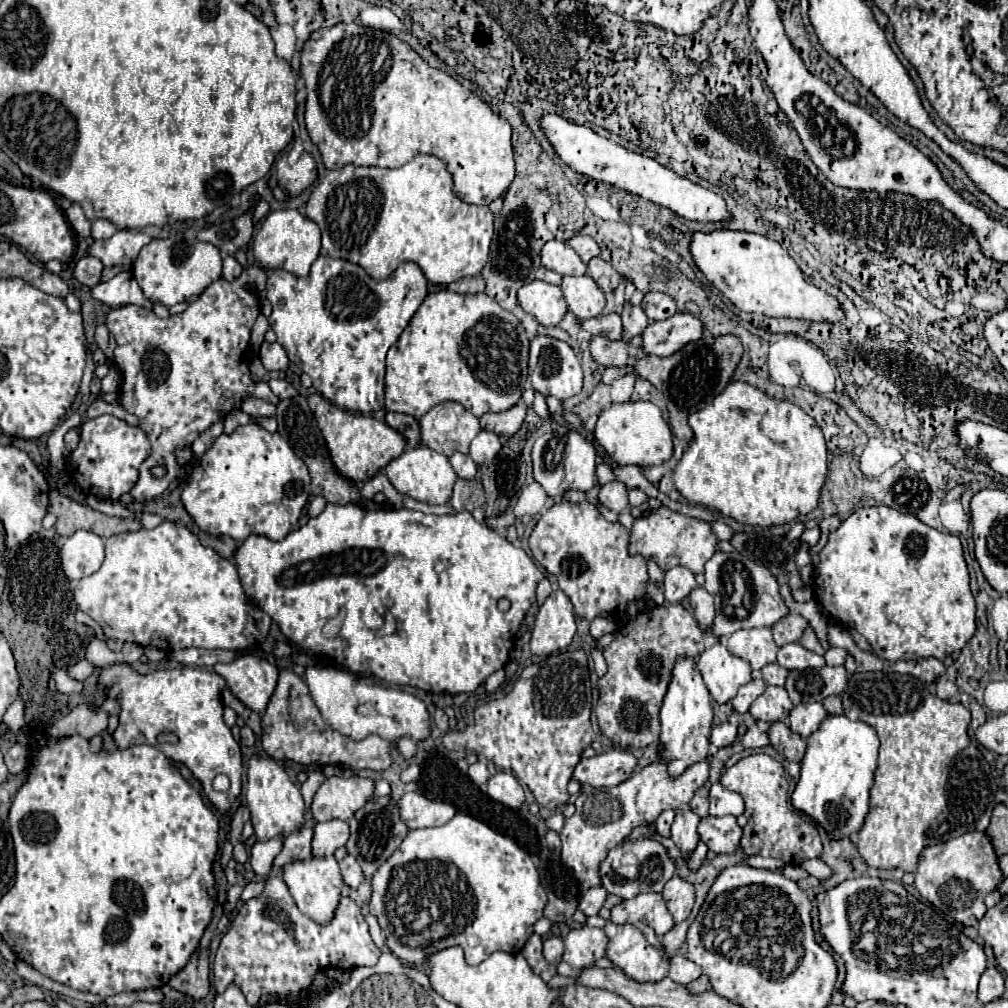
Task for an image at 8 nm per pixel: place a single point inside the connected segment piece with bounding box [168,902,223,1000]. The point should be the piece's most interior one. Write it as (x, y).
(197, 972)

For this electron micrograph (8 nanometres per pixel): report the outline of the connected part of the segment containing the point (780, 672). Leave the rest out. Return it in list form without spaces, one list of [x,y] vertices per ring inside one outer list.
[[[766,664],[762,670],[762,678],[766,684],[776,684],[776,686],[784,686],[786,678],[788,678],[788,670],[782,668],[780,664]]]

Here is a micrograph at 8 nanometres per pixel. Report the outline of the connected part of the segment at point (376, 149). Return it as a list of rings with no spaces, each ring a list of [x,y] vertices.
[[[356,22],[320,28],[304,44],[300,62],[300,72],[308,88],[306,128],[328,170],[342,168],[344,164],[396,168],[416,154],[434,154],[446,162],[454,176],[454,192],[468,204],[490,204],[500,198],[514,180],[512,128],[508,120],[496,114],[480,94],[464,88],[450,74],[432,68],[394,34]]]

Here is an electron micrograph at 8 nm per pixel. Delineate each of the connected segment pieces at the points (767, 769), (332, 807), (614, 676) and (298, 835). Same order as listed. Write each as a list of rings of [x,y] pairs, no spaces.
[[[752,754],[728,768],[720,782],[724,788],[738,792],[746,804],[744,816],[748,818],[748,824],[740,838],[742,852],[782,858],[784,862],[794,866],[802,864],[804,858],[810,860],[822,856],[818,826],[802,812],[792,808],[788,800],[788,780],[780,762],[776,762],[768,754]]]
[[[330,776],[314,794],[312,802],[312,816],[318,822],[326,822],[332,818],[348,820],[360,810],[368,798],[372,796],[374,782],[370,778],[338,778]]]
[[[668,604],[668,608],[656,606],[650,610],[644,610],[614,634],[612,644],[604,648],[608,672],[598,680],[600,700],[596,706],[596,718],[606,738],[610,738],[614,744],[620,744],[622,748],[646,748],[658,742],[660,738],[658,712],[670,682],[670,668],[674,666],[674,660],[682,654],[682,650],[694,650],[694,656],[696,654],[700,656],[704,652],[704,632],[698,628],[692,614],[684,610],[680,604]]]
[[[306,824],[284,838],[284,848],[282,848],[280,856],[276,856],[276,860],[274,860],[276,874],[280,874],[280,868],[282,868],[282,864],[286,864],[286,860],[312,858],[312,836],[314,836],[314,828]]]

